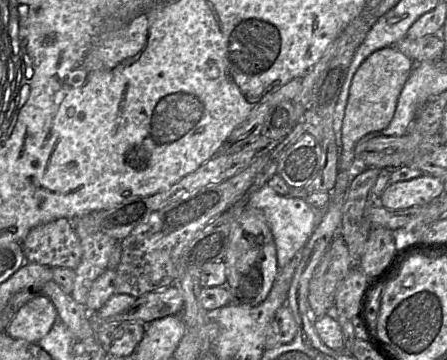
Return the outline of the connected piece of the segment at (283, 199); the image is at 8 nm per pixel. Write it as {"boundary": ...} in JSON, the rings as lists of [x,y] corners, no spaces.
{"boundary":[[[267,183],[250,193],[246,202],[248,208],[255,208],[263,213],[274,238],[277,264],[280,269],[287,265],[305,246],[326,209],[316,209],[304,198],[280,195]]]}

